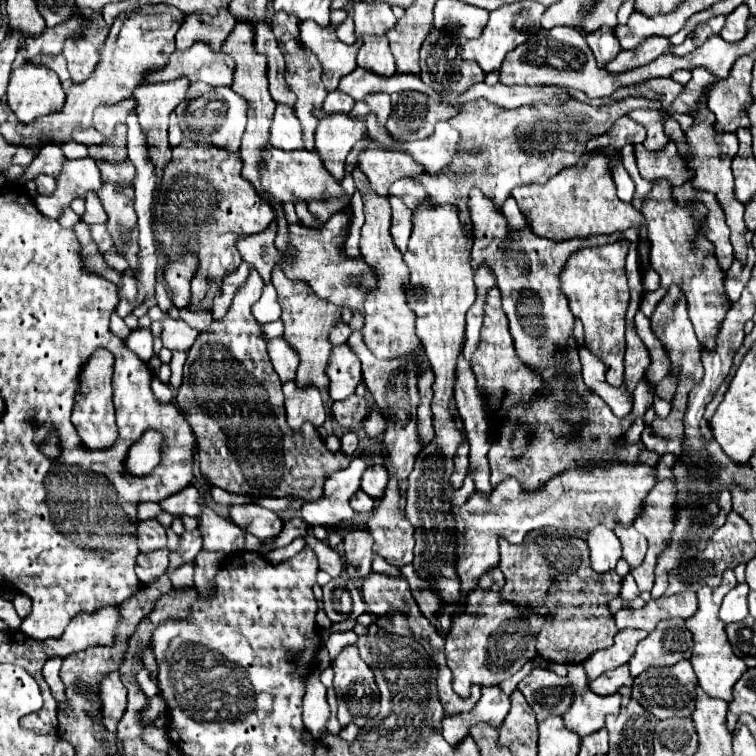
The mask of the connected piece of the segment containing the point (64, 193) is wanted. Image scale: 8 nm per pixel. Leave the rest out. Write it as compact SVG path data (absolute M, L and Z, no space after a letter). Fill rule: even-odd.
M91 157L65 161L63 173L57 179L57 191L51 197L37 195L35 205L43 215L51 219L59 219L63 209L69 207L75 197L85 197L89 191L97 193L101 185L103 181L99 167L95 161L91 161Z

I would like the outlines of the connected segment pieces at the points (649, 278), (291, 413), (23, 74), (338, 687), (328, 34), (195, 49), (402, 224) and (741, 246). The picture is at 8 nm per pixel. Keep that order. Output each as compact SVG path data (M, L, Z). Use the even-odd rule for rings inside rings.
M649 264L646 268L646 274L643 277L644 292L655 291L660 287L660 277L658 273Z
M287 381L283 385L283 393L285 393L287 423L293 431L299 431L303 423L311 423L315 427L323 425L327 413L321 401L321 393L317 389L307 389L307 393L299 393L295 389L295 383Z
M25 63L11 73L7 105L21 123L31 123L37 117L59 113L65 105L65 91L55 73Z
M347 645L343 651L333 659L331 663L335 671L335 691L337 691L337 701L339 701L339 723L345 727L349 723L355 723L363 727L371 717L379 713L379 689L373 677L371 667L359 657L357 645Z
M301 21L301 43L311 49L319 63L323 65L323 83L329 91L335 91L335 85L339 77L351 73L355 65L357 51L361 47L361 41L355 41L353 45L345 45L337 39L337 21L331 21L329 27L319 27L315 21Z
M191 45L189 49L177 49L171 53L169 63L161 69L149 69L145 73L145 83L159 83L159 81L175 81L187 77L189 83L203 81L211 87L229 85L233 81L233 61L225 57L223 51L211 53L207 45Z
M389 197L393 219L391 219L391 235L395 239L395 245L401 253L407 249L407 241L413 229L413 211L401 201L401 197Z
M703 101L703 109L699 109L699 113L693 113L695 117L695 125L685 133L689 145L691 145L691 153L693 153L693 159L689 163L689 167L693 167L695 175L691 179L691 185L697 193L713 193L727 217L727 225L731 227L731 243L733 243L733 253L735 253L735 259L737 261L745 261L747 259L747 241L745 241L745 233L747 233L747 227L745 227L745 221L743 221L743 211L745 211L745 205L739 203L733 195L733 175L731 175L731 159L735 157L737 153L737 137L735 133L717 133L711 125L715 121L715 117L711 117L709 109L705 107L705 101Z

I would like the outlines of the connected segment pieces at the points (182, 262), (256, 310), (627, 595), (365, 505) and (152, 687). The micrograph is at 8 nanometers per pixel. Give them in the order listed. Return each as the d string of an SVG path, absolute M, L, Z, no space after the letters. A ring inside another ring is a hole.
M183 255L179 261L167 263L165 281L173 293L173 303L179 309L189 305L189 281L195 275L195 269L197 269L195 255Z
M265 285L261 299L253 305L253 317L255 317L259 323L265 323L265 321L277 321L277 319L279 319L277 297L275 297L275 289L273 289L273 285Z
M625 577L622 581L620 595L627 601L632 601L639 597L640 591L634 577Z
M359 491L359 493L355 493L355 495L351 497L351 507L353 507L355 511L359 511L359 513L369 513L369 511L375 507L375 499L369 497L367 493Z
M143 669L143 671L137 673L136 679L147 697L151 698L159 693L159 683L157 683L157 677L155 677L155 675L151 675L151 673L147 673L147 669Z

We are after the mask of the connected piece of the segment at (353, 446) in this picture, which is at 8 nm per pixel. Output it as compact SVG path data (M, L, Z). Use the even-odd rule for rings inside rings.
M348 432L341 438L342 450L347 455L353 455L358 447L358 435L355 432Z

